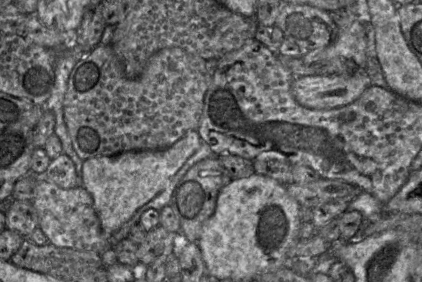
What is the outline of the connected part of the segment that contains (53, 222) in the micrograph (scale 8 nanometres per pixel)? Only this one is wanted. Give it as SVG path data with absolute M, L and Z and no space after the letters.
M38 176L32 204L37 212L38 227L46 235L49 243L57 247L93 251L99 255L111 247L110 236L103 232L93 199L83 186L64 189L45 180L43 176Z

